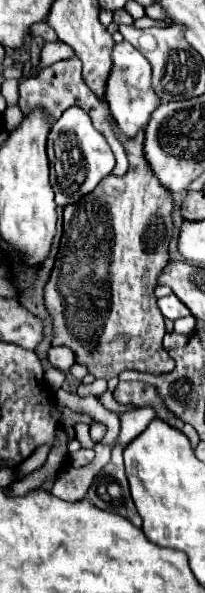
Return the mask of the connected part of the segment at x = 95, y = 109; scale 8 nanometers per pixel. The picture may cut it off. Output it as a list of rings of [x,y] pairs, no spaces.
[[[72,57],[72,59],[64,59],[64,61],[58,61],[50,67],[44,67],[36,77],[32,79],[26,79],[20,83],[20,99],[18,99],[18,105],[22,109],[22,113],[28,113],[32,107],[36,105],[42,105],[46,111],[48,111],[48,117],[52,121],[56,121],[68,107],[72,105],[78,105],[82,107],[90,117],[92,117],[92,123],[94,127],[106,137],[114,157],[116,157],[116,167],[112,169],[112,175],[124,175],[126,169],[128,169],[128,159],[126,159],[126,151],[124,151],[124,145],[120,143],[120,139],[114,135],[114,127],[112,127],[112,121],[110,121],[110,109],[108,109],[108,103],[104,103],[84,81],[82,77],[82,63],[78,57]]]

